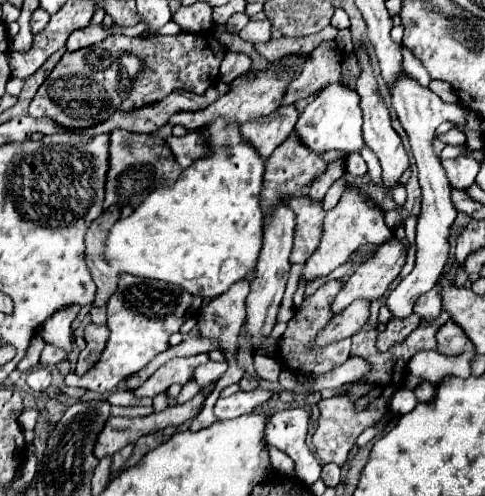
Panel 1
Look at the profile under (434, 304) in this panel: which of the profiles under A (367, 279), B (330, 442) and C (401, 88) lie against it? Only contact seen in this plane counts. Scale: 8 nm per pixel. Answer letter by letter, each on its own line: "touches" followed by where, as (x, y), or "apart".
A: apart
B: touches (432, 319)
C: touches (422, 294)

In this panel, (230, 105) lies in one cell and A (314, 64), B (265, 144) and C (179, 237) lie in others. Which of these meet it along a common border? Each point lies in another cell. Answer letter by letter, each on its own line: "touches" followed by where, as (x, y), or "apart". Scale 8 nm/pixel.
A: touches (289, 83)
B: touches (262, 116)
C: touches (224, 121)

